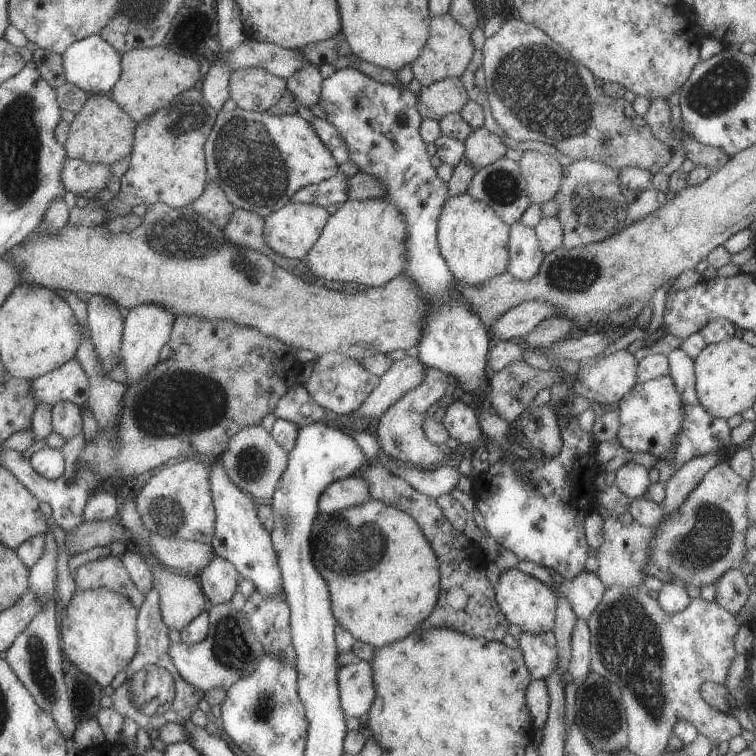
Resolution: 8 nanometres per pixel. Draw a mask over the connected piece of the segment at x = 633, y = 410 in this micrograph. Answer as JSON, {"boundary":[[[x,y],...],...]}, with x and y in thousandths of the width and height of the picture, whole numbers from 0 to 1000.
{"boundary":[[[885,496],[843,507],[815,538],[820,558],[816,579],[823,595],[877,606],[890,591],[893,575],[902,567],[903,541],[899,521]]]}

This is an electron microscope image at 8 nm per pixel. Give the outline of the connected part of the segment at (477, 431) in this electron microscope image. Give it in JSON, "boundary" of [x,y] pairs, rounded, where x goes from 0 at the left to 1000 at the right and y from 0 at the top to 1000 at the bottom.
{"boundary":[[[611,532],[595,533],[589,541],[585,561],[590,573],[611,589],[630,585],[639,577],[630,545]]]}

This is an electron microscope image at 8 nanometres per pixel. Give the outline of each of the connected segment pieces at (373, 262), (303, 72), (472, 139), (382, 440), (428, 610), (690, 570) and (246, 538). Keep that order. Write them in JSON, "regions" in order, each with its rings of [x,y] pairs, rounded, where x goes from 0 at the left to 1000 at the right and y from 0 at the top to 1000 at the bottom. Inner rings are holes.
{"regions":[[[[508,261],[476,266],[460,265],[448,274],[444,283],[435,286],[426,311],[402,341],[406,357],[425,373],[427,370],[470,373],[487,381],[509,378],[524,365],[532,364],[537,348],[536,316],[538,311],[536,295],[528,279]]],[[[403,83],[380,104],[380,120],[389,124],[402,142],[411,142],[423,134],[426,101],[422,90]]],[[[642,168],[627,171],[616,183],[615,212],[627,224],[638,224],[669,205],[671,194]]],[[[563,485],[558,507],[546,516],[538,517],[522,534],[519,534],[496,558],[493,567],[503,591],[520,608],[541,611],[542,615],[561,620],[577,620],[587,608],[601,604],[589,590],[573,587],[563,578],[560,562],[566,541],[587,524],[595,511],[595,497],[573,485]]],[[[491,660],[484,665],[447,675],[446,677],[423,677],[421,683],[418,683],[418,689],[413,698],[411,722],[417,749],[426,765],[429,765],[435,779],[438,807],[442,819],[446,821],[446,827],[452,828],[452,832],[460,833],[471,848],[479,848],[496,857],[507,857],[508,854],[519,853],[521,849],[528,849],[537,844],[537,841],[546,839],[552,833],[552,829],[554,827],[558,828],[563,821],[563,817],[567,817],[569,812],[573,812],[583,780],[583,761],[581,757],[579,738],[571,726],[569,717],[561,710],[556,696],[548,689],[548,685],[530,677],[526,672]]],[[[958,608],[947,618],[937,622],[925,643],[907,659],[896,677],[877,684],[877,690],[868,696],[866,714],[861,718],[861,743],[876,753],[886,755],[893,766],[907,774],[931,776],[947,772],[948,769],[967,753],[978,753],[984,747],[988,725],[985,710],[991,698],[988,685],[988,642]]],[[[291,604],[280,608],[276,619],[279,651],[287,679],[284,709],[279,725],[288,737],[302,741],[311,754],[315,754],[319,767],[327,766],[333,770],[347,790],[358,791],[372,786],[374,763],[358,704],[347,694],[333,659],[323,653],[299,628]]]]}

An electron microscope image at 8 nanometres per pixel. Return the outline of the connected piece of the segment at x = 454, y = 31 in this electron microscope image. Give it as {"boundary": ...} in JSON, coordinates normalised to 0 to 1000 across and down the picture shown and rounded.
{"boundary":[[[594,16],[587,20],[571,21],[569,49],[563,56],[554,77],[545,82],[544,90],[549,104],[566,115],[590,103],[611,102],[628,69],[623,44],[606,30]]]}

